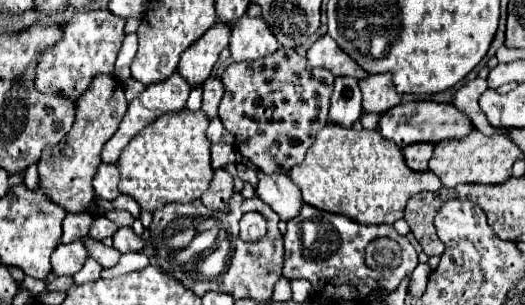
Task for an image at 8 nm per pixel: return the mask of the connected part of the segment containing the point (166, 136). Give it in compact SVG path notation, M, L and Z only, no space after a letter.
M182 108L178 112L168 112L160 118L156 118L150 126L146 126L144 130L140 130L130 144L122 150L120 160L118 160L118 168L120 168L120 184L118 190L122 194L132 196L142 210L160 210L164 208L168 202L192 202L198 200L204 190L208 190L208 182L214 174L214 170L210 168L210 140L206 138L206 128L208 128L208 116L204 114L204 110L188 110Z

